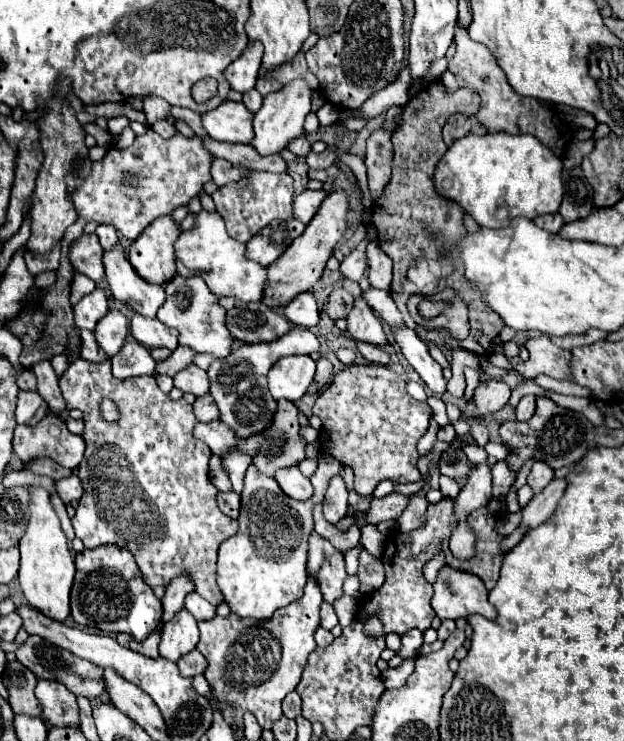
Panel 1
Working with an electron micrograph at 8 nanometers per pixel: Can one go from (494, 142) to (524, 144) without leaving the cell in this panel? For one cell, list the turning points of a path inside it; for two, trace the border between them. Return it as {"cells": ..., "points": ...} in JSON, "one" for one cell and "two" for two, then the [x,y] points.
{"cells":"one","points":[[509,143]]}

